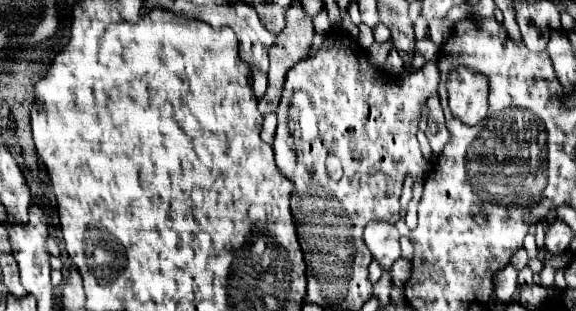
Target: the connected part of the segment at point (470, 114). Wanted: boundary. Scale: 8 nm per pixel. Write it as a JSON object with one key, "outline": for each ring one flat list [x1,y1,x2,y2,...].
{"outline":[[467,67,449,73,449,109,465,125,477,125,487,115,487,79]]}

